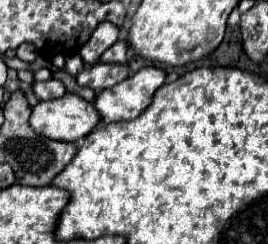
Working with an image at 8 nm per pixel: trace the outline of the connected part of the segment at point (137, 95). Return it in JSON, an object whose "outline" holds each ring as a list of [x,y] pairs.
{"outline":[[[144,67],[122,83],[104,89],[94,99],[94,107],[100,111],[102,121],[128,121],[138,117],[152,101],[154,93],[164,85],[166,71],[160,67]]]}

